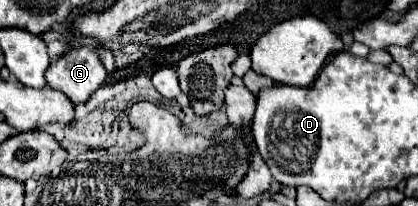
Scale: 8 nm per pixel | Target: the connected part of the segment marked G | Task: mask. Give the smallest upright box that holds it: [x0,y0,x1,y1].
[45,47,107,103]

